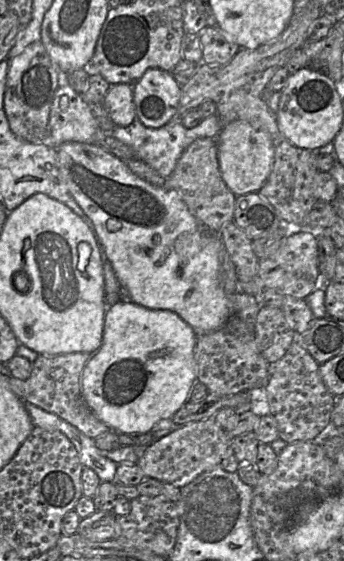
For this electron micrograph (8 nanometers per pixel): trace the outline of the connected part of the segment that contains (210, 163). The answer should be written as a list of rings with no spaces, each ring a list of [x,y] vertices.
[[[199,138],[193,141],[181,154],[167,179],[164,188],[177,192],[189,211],[208,230],[219,234],[222,227],[234,220],[236,195],[223,181],[217,156],[216,139]]]

